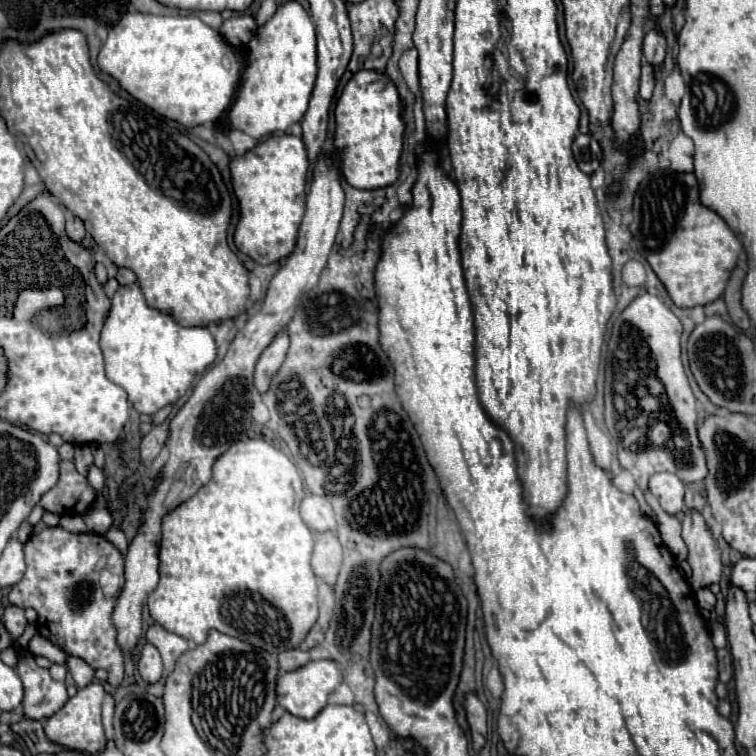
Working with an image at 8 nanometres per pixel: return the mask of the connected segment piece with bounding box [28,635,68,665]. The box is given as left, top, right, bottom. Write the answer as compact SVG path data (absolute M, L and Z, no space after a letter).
M36 635L32 641L30 641L30 653L32 655L40 655L40 657L46 657L48 661L52 661L52 663L58 663L58 665L66 665L66 659L68 659L68 655L60 649L60 647L56 647L54 643L50 643L48 639L44 639L42 635Z

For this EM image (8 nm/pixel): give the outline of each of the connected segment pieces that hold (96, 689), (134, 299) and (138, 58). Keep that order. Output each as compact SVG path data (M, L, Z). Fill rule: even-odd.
M90 683L84 689L78 689L78 693L50 719L44 721L46 737L52 743L62 745L68 751L80 751L80 753L98 753L106 747L106 733L102 727L102 701L104 701L104 687L98 683Z
M136 283L118 287L112 297L112 309L100 333L100 347L106 363L106 377L128 393L128 401L138 413L146 415L154 415L164 405L178 401L192 387L194 379L198 379L216 359L216 343L206 327L182 327L170 315L150 309Z
M126 12L110 31L98 53L98 67L102 73L114 77L120 87L140 103L148 105L158 115L178 121L184 127L196 127L216 121L232 103L234 91L240 85L242 67L232 47L222 35L200 21L196 15L148 15Z

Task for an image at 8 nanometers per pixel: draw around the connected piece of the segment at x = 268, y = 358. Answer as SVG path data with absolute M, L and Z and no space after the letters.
M282 331L272 343L270 347L260 355L258 363L256 363L256 371L254 371L254 385L258 389L258 393L266 393L270 387L270 381L274 377L274 373L280 369L280 365L286 359L286 351L288 351L288 335L286 331Z

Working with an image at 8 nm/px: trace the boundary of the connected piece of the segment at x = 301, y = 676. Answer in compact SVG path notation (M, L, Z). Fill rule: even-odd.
M310 661L308 665L292 671L292 673L284 673L278 677L278 687L276 687L276 699L278 705L282 705L288 713L302 717L302 719L312 719L316 717L328 703L328 695L342 683L342 673L340 667L330 661Z

